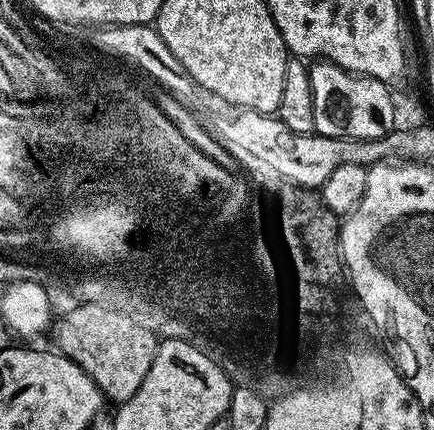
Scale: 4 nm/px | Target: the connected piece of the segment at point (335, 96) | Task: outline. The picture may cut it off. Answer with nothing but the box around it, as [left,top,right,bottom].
[308,60,394,138]

